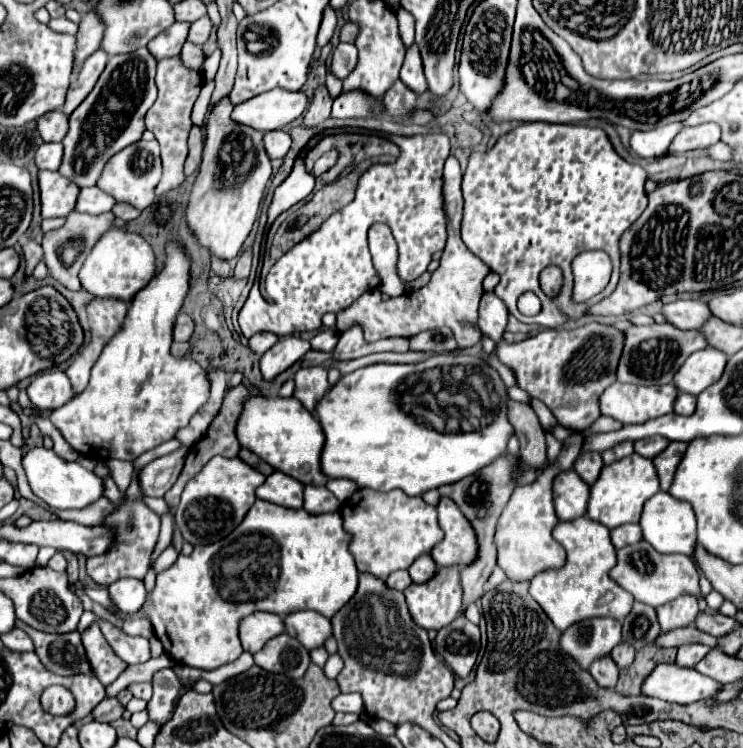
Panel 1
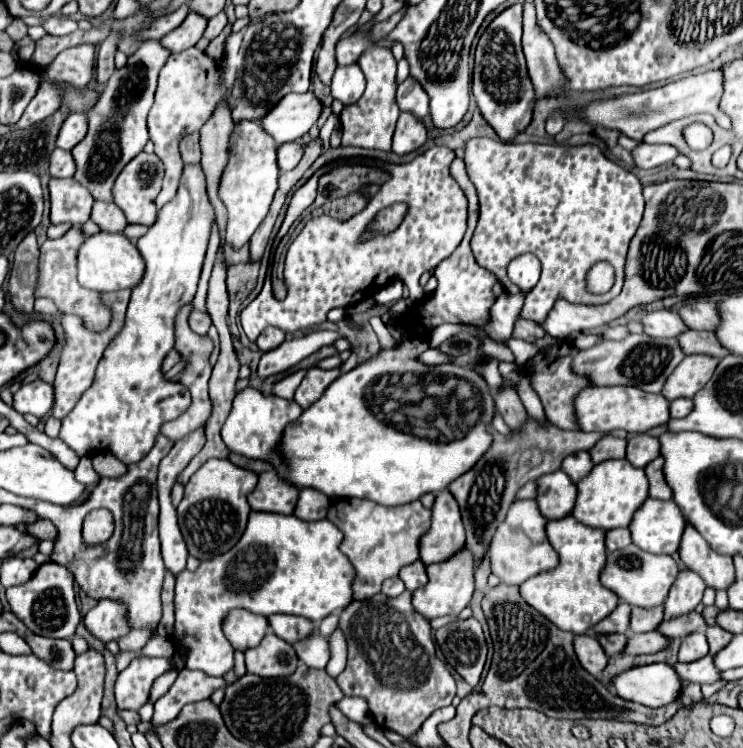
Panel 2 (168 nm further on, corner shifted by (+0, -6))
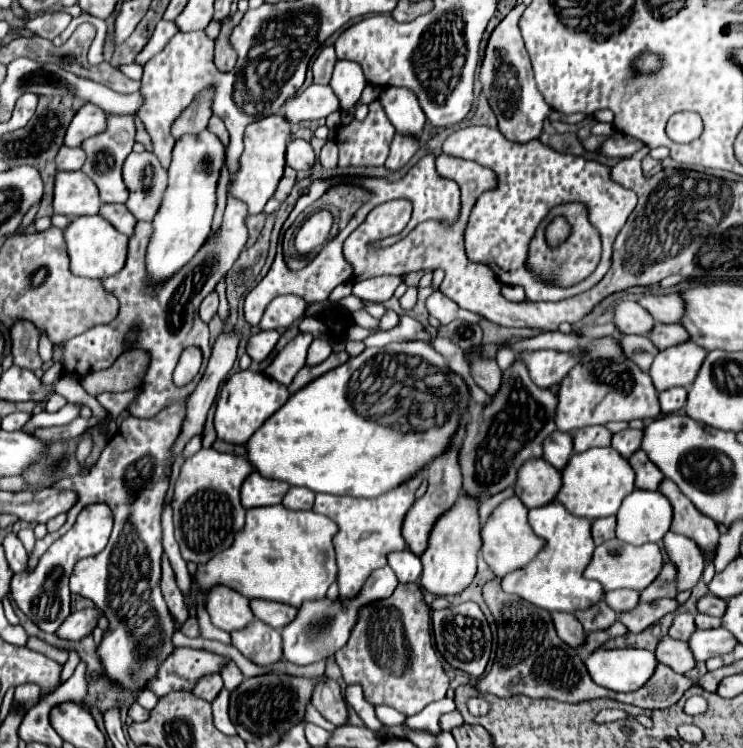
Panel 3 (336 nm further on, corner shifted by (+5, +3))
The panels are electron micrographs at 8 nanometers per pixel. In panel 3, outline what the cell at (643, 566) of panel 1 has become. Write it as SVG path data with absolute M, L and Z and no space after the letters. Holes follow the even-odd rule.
M615 537L615 539L609 539L607 543L601 543L595 549L593 559L585 569L585 577L599 581L605 587L605 591L613 591L613 589L643 591L657 579L663 565L665 563L663 563L663 555L661 555L659 545L647 543L641 547L635 547L635 545L629 545L629 543Z

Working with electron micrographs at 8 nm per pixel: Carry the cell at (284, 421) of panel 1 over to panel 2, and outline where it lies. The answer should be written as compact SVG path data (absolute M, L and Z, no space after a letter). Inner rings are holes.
M246 386L234 398L232 410L222 426L222 440L230 448L230 452L236 452L254 460L266 460L276 468L282 468L284 462L278 456L276 446L282 438L282 430L286 428L286 424L296 420L300 414L302 414L302 408L294 400L284 400L272 394L266 396L258 388Z

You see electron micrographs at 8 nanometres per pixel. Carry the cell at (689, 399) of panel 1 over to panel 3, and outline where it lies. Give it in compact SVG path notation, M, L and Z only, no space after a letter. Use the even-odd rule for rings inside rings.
M673 387L667 389L663 393L659 393L659 403L661 403L661 411L667 413L677 413L683 409L683 403L687 399L687 389L685 387Z

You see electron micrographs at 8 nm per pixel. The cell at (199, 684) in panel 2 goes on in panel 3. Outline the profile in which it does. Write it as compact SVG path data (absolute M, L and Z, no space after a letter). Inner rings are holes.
M209 673L209 675L203 675L201 679L197 679L195 687L193 687L193 695L199 695L201 699L207 699L207 701L213 701L217 697L217 693L221 691L223 687L223 679L219 673Z

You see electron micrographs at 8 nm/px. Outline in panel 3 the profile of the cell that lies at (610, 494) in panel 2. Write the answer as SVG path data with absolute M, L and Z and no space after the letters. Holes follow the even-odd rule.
M613 447L573 453L561 475L563 485L557 495L557 501L561 501L571 515L585 517L589 521L617 515L621 501L635 489L635 471L631 469L629 461L623 459Z

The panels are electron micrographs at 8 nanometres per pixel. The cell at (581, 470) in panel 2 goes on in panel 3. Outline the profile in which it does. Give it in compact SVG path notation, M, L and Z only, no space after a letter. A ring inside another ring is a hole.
M555 431L555 435L551 435L551 439L547 439L547 443L545 443L543 459L549 461L559 471L563 471L571 459L571 455L573 455L573 437L569 433Z

